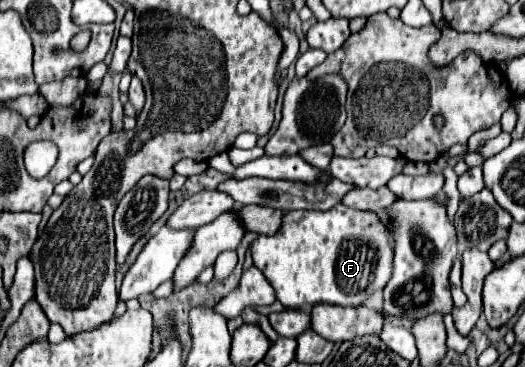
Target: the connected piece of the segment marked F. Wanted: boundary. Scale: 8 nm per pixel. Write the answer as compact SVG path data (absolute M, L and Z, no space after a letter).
M344 204L326 212L286 212L280 232L274 236L258 236L250 252L254 266L262 270L276 290L276 298L286 308L318 302L362 306L372 292L382 290L388 282L394 256L388 244L388 232L376 224L376 214Z

